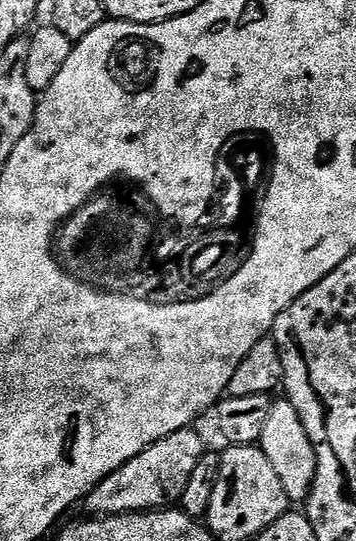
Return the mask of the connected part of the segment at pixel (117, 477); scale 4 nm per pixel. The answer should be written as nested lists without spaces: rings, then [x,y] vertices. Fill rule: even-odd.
[[[188,427],[173,431],[173,435],[165,435],[165,439],[157,439],[157,443],[145,447],[137,459],[129,459],[125,467],[117,467],[117,471],[101,479],[87,496],[85,508],[88,514],[112,517],[118,513],[142,513],[178,506],[185,495],[185,486],[205,452],[203,437],[197,430]]]

